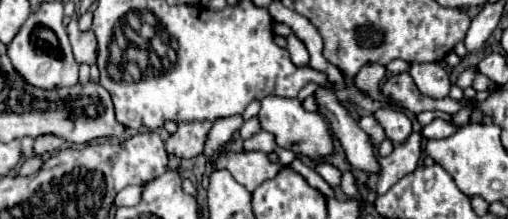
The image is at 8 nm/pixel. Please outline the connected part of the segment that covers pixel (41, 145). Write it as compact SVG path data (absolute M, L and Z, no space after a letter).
M39 135L35 139L35 153L37 155L51 155L55 151L59 151L61 147L65 145L65 141L61 137L55 137L55 135Z

